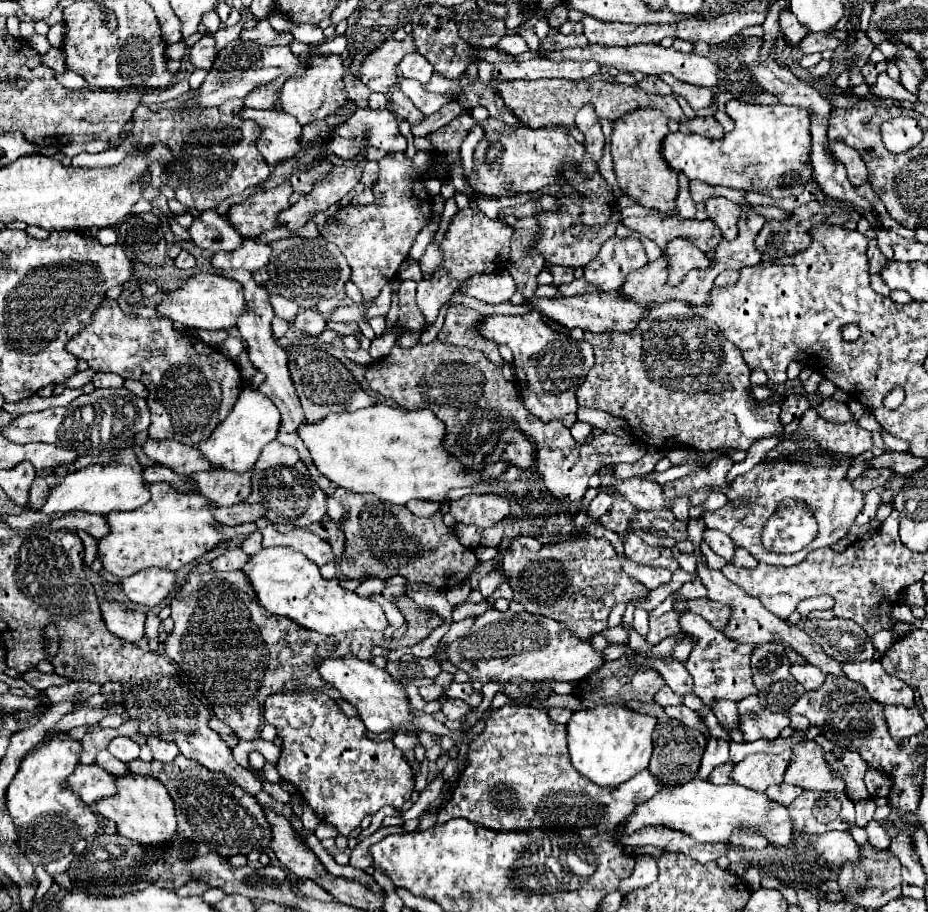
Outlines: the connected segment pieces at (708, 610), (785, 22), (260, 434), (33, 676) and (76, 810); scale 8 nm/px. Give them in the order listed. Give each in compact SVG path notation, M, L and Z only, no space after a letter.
M709 598L689 600L689 610L695 612L695 614L701 614L703 618L707 618L707 622L717 630L723 630L727 626L727 622L729 622L729 616L731 616L729 606L713 602Z
M783 10L783 12L781 12L779 24L781 24L783 34L785 34L787 40L791 42L791 46L797 46L797 42L807 36L805 26L801 26L801 22L797 22L797 16L795 16L791 10Z
M247 388L241 392L231 414L213 430L213 434L205 442L199 442L197 448L203 454L203 458L209 460L209 464L213 468L243 474L243 472L253 470L263 446L277 438L279 422L281 422L281 414L279 414L277 406L261 392Z
M37 670L23 672L23 674L19 674L19 678L25 680L27 684L31 684L33 688L37 688L39 692L43 692L43 690L49 688L49 686L61 686L61 684L67 682L63 676L57 676L57 674L53 674L53 672L45 674L45 672L37 672Z
M55 732L43 746L31 750L23 758L7 788L7 810L19 834L19 846L35 866L45 866L67 856L77 840L99 830L99 816L65 784L67 777L73 774L81 752L81 744L73 740L69 732Z

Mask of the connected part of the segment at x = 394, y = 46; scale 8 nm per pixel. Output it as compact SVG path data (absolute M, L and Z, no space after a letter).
M407 36L405 40L385 40L379 48L369 52L365 60L361 62L361 70L357 72L357 78L371 90L371 92L383 92L389 94L393 86L397 84L395 68L401 62L401 58L415 50L413 38Z

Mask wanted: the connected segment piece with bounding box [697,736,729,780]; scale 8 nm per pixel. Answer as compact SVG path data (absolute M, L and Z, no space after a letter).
M711 736L707 740L707 748L705 748L697 776L707 780L709 774L713 772L713 768L719 766L719 764L725 764L727 760L729 760L729 740L721 740L721 738Z

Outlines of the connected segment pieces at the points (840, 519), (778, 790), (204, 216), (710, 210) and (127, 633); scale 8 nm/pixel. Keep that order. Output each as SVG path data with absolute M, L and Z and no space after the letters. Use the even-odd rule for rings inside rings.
M805 438L805 440L783 440L779 442L773 450L769 450L765 454L765 458L751 468L747 474L737 476L727 492L727 504L715 512L703 510L703 522L707 528L711 530L721 530L727 536L731 536L733 544L739 548L745 548L747 552L751 552L759 562L763 564L781 564L781 566L793 566L799 564L811 550L823 548L823 546L833 546L837 540L845 538L849 532L849 526L855 522L857 514L863 510L865 506L865 496L861 492L857 492L851 486L851 480L847 478L847 470L851 466L853 456L849 454L837 454L837 452L829 452L823 450L813 438ZM807 452L811 456L831 456L837 460L837 466L811 466L809 462L799 464L795 460L797 454ZM773 462L773 466L769 466ZM783 498L801 498L805 500L815 518L819 520L819 534L817 538L809 544L809 548L795 552L791 555L773 554L767 552L761 546L761 532L763 532L763 524L765 520L775 512L775 508L779 506L779 502ZM743 526L749 526L743 530Z
M779 784L779 786L769 786L767 796L773 802L779 802L783 806L789 806L803 790L799 786L789 786L789 784Z
M205 210L193 218L193 224L189 226L189 236L199 248L209 252L231 252L237 250L243 242L241 234L233 230L233 226L215 210Z
M709 198L705 202L709 220L713 220L725 240L735 240L737 238L737 220L739 220L739 206L735 202L729 202L725 198Z
M101 602L101 614L103 622L107 624L107 630L127 642L137 642L145 638L145 612L121 608L119 602Z

